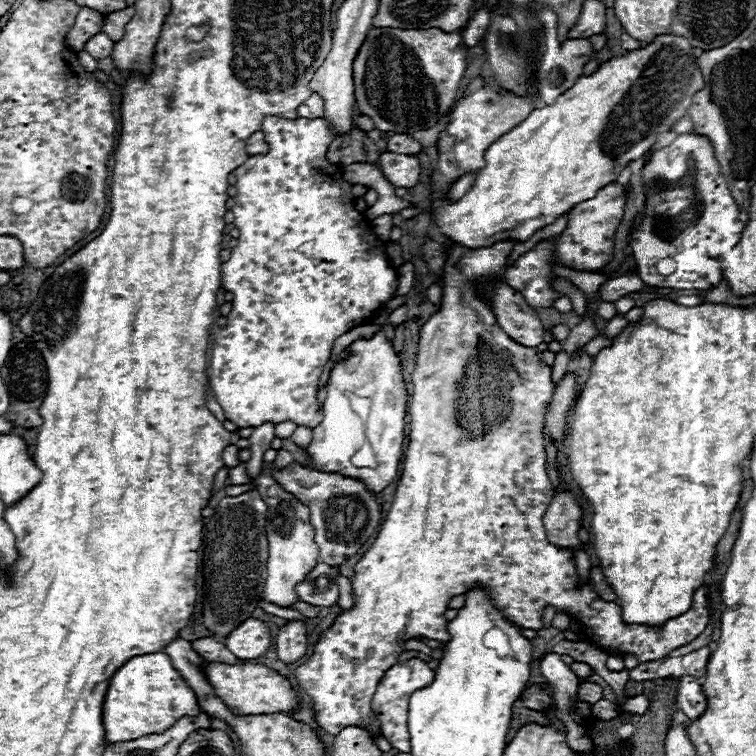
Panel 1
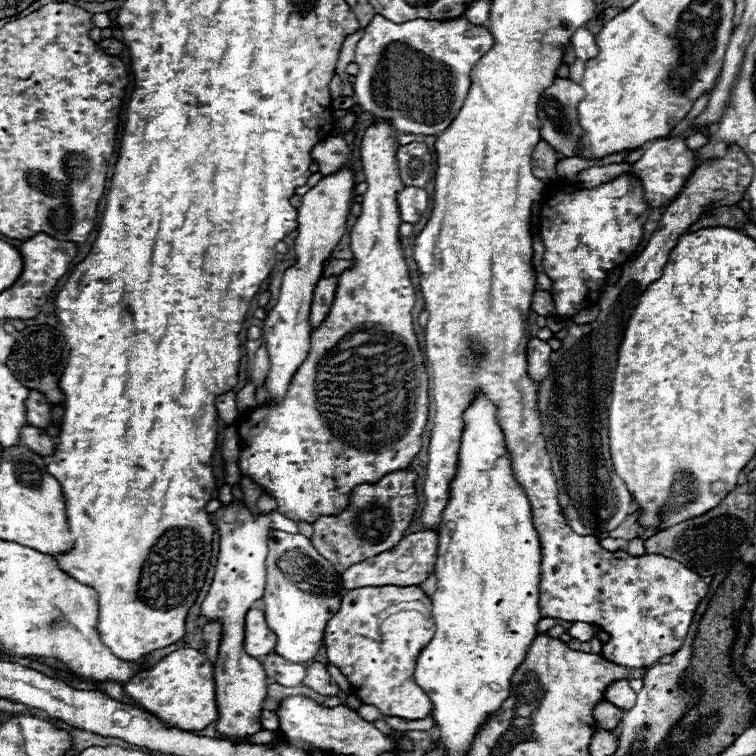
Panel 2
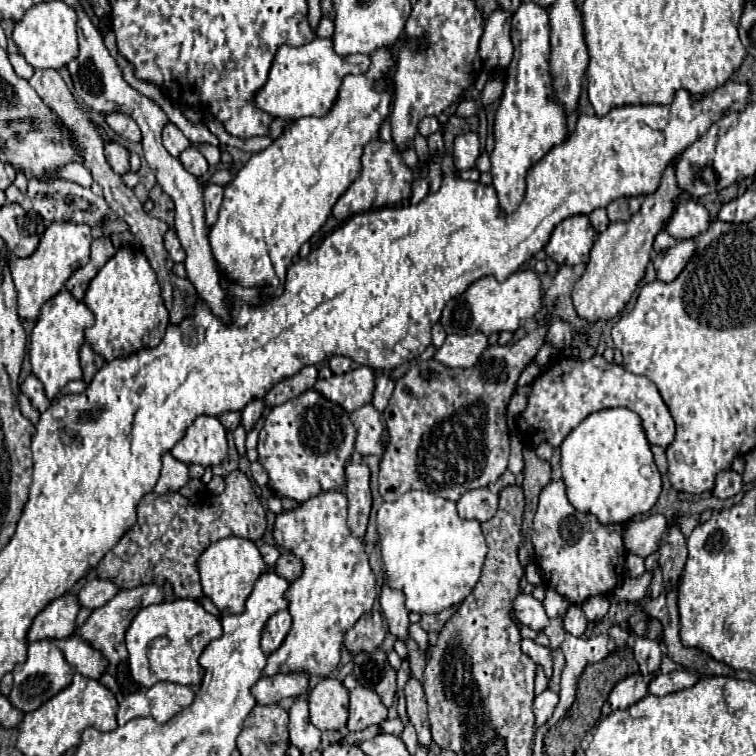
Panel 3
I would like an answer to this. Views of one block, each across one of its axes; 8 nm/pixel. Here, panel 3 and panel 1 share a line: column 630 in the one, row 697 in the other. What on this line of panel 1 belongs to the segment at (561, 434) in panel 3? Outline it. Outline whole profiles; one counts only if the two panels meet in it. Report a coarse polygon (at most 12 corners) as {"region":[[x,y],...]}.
{"region":[[418,658],[392,666],[380,680],[372,710],[382,736],[410,752],[410,696],[434,682]]}

